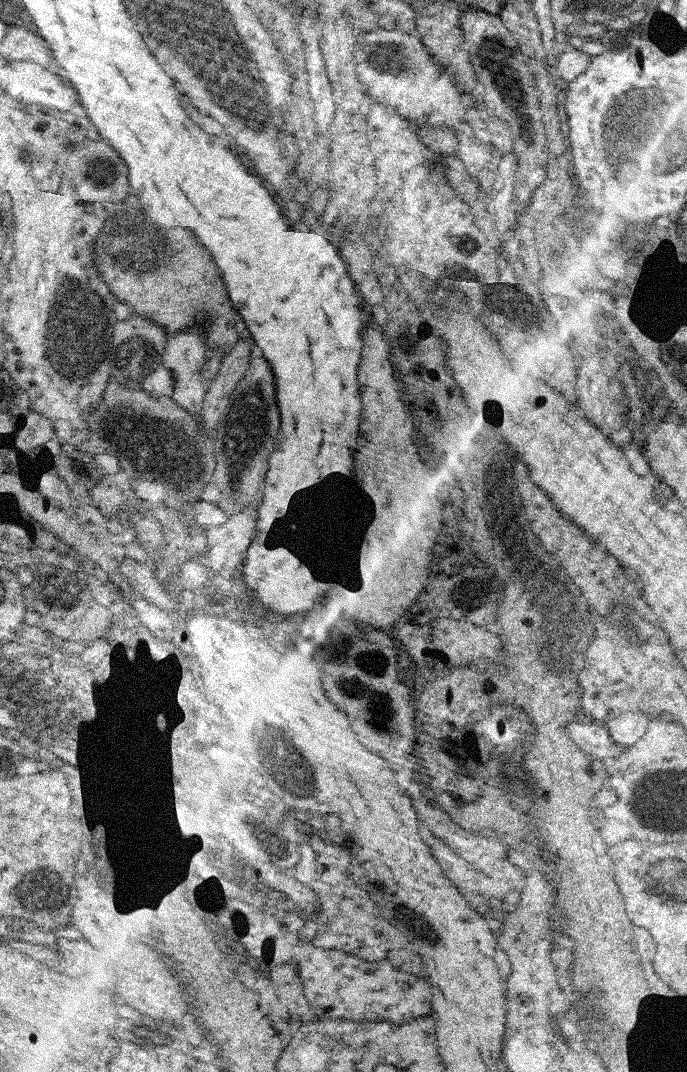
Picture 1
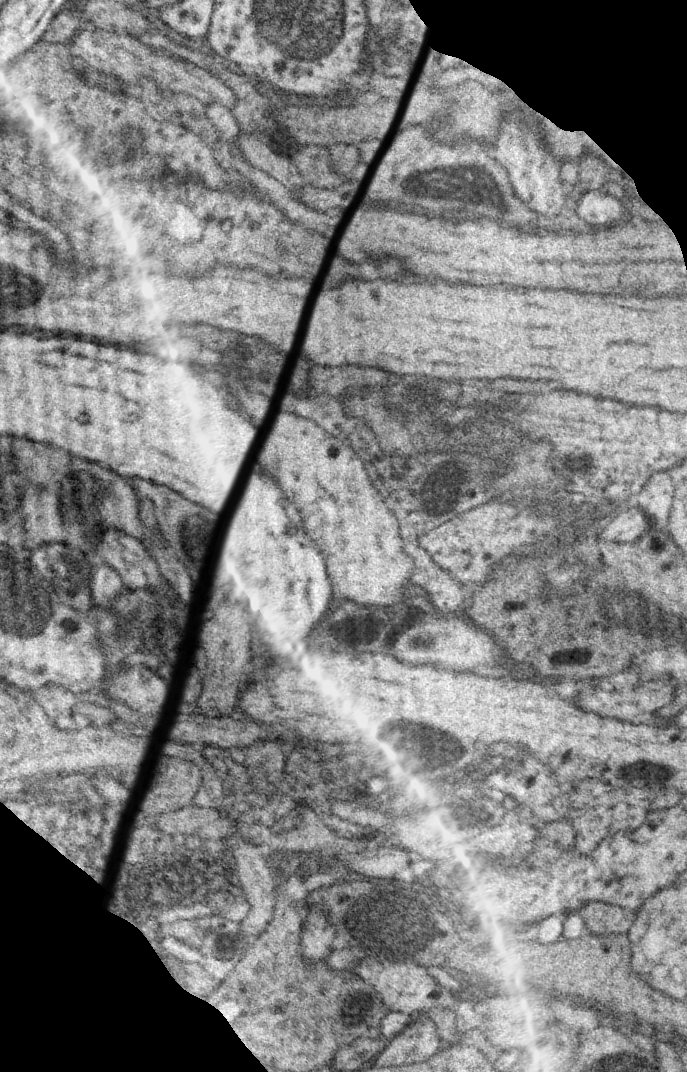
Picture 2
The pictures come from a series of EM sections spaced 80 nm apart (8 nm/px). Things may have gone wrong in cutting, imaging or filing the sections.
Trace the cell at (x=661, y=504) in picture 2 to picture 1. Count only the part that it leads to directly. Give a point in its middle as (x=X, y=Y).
(x=626, y=729)

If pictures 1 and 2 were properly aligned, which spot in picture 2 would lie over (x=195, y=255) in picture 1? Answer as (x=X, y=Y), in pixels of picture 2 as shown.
(x=35, y=453)

